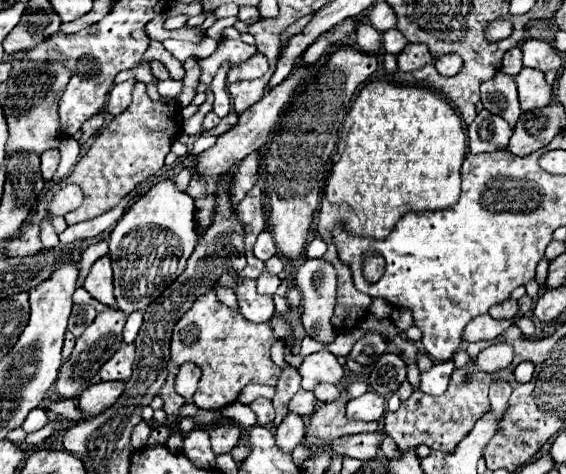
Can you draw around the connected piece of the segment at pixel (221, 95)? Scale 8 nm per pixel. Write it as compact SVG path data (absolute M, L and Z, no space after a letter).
M222 65L209 85L199 83L196 89L197 92L205 92L205 88L212 89L214 93L214 113L218 117L226 117L230 113L230 97L228 97L228 91L226 91L226 85L224 85L224 79L226 79L226 73L228 73L228 67Z

